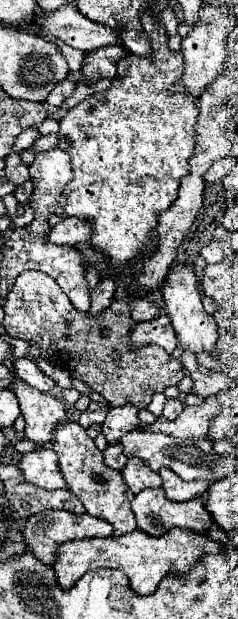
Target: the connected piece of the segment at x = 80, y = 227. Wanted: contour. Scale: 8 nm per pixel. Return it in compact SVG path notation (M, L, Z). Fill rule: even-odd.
M64 217L52 231L50 241L56 245L78 245L86 243L92 235L92 223L80 217Z

